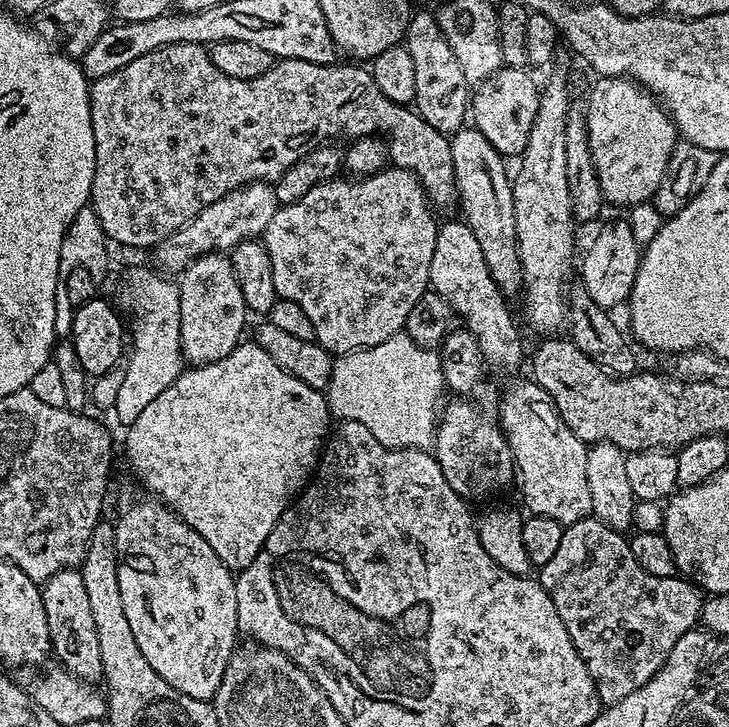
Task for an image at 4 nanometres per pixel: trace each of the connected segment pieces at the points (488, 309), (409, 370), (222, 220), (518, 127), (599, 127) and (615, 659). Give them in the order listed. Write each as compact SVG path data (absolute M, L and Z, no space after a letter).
M463 222L441 223L434 238L434 258L430 258L428 282L431 291L437 292L452 307L457 317L464 319L463 327L478 342L485 361L516 368L520 364L520 332L508 313L509 301L494 282L482 258L482 246L474 238L474 230Z
M398 331L386 338L386 342L378 342L378 346L337 355L332 360L326 399L333 417L362 422L362 426L371 429L383 422L384 411L388 411L388 424L392 427L392 437L386 440L389 448L428 450L434 444L440 391L445 388L439 355L433 349L418 346L403 331Z
M256 181L245 184L224 195L217 202L211 203L210 206L204 207L193 219L165 237L160 244L155 245L156 260L168 270L167 273L173 274L172 272L184 271L193 261L206 253L229 252L244 240L261 237L277 207L276 195L269 183Z
M502 66L491 78L477 85L470 98L473 125L504 158L516 158L524 152L528 132L537 116L540 88L527 72L521 68Z
M601 76L593 81L582 119L604 199L609 205L647 204L658 190L658 182L662 182L662 174L678 142L676 127L656 97L635 80Z
M591 514L585 520L565 527L558 551L550 557L550 562L543 564L539 572L540 585L546 594L550 594L550 602L554 602L558 618L562 618L578 654L586 662L586 670L590 670L597 685L612 684L612 688L599 689L600 702L604 706L617 704L626 698L628 692L634 691L645 673L657 663L658 657L669 652L674 642L693 629L700 619L702 596L691 579L679 580L680 576L676 574L668 577L650 574L631 553L629 537L606 526Z

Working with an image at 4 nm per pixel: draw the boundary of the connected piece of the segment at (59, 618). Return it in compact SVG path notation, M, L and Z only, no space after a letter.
M77 569L59 571L43 583L41 592L47 625L50 626L53 653L62 662L61 667L80 680L99 681L103 677L103 670L98 632L80 572Z

